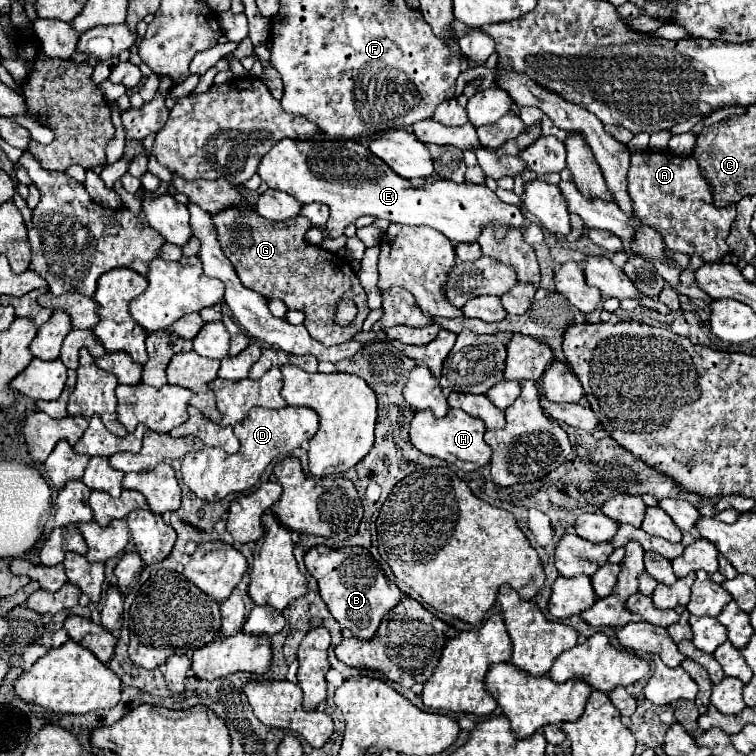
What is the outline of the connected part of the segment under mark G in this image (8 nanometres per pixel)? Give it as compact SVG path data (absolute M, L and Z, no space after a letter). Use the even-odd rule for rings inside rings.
M230 207L214 215L214 225L220 247L234 265L240 281L266 299L280 299L288 305L288 309L304 311L304 325L310 335L314 335L314 339L324 345L338 345L350 341L356 333L362 331L362 323L370 313L366 305L366 291L362 289L346 257L304 241L306 231L312 227L306 217L298 215L286 223L270 223L258 213ZM340 299L352 299L358 307L356 319L346 327L336 323L336 309Z

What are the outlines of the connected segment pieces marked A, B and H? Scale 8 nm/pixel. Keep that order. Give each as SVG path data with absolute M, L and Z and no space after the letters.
M652 149L632 153L628 193L634 203L634 213L640 217L640 221L658 229L672 251L700 255L704 261L720 261L722 255L728 253L726 237L736 219L736 205L714 205L708 183L700 175L694 157Z
M316 545L304 555L304 565L318 581L320 597L328 605L332 617L340 623L342 629L358 639L372 639L382 617L402 597L396 583L390 583L386 579L382 567L376 563L366 547L332 549L326 545Z
M450 409L450 413L442 419L434 417L432 411L416 411L412 423L410 423L410 441L416 449L420 449L426 455L446 459L448 463L456 463L462 471L476 471L490 463L492 459L492 447L484 441L486 425L482 419L472 417L464 413L462 409Z

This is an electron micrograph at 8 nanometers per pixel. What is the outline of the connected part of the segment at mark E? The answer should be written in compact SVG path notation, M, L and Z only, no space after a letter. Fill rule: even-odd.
M282 139L260 161L258 175L270 189L280 189L300 203L318 201L330 207L328 237L336 239L344 235L344 229L362 215L382 217L400 225L430 225L444 233L454 243L474 243L486 223L492 223L498 231L504 227L522 227L524 215L520 207L508 205L486 185L454 183L450 179L436 179L432 185L414 189L408 179L394 175L382 159L376 159L370 149L358 141L302 141Z

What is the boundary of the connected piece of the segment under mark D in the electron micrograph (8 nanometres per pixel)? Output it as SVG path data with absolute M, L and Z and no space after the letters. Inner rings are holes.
M254 407L242 419L242 423L234 425L234 433L240 439L240 451L234 455L224 453L218 447L204 447L200 451L190 451L182 459L182 477L184 483L206 501L220 501L230 493L244 493L254 487L268 467L268 463L276 457L288 455L292 449L300 447L304 441L312 439L318 431L318 413L310 407L284 407L284 409L264 409Z

